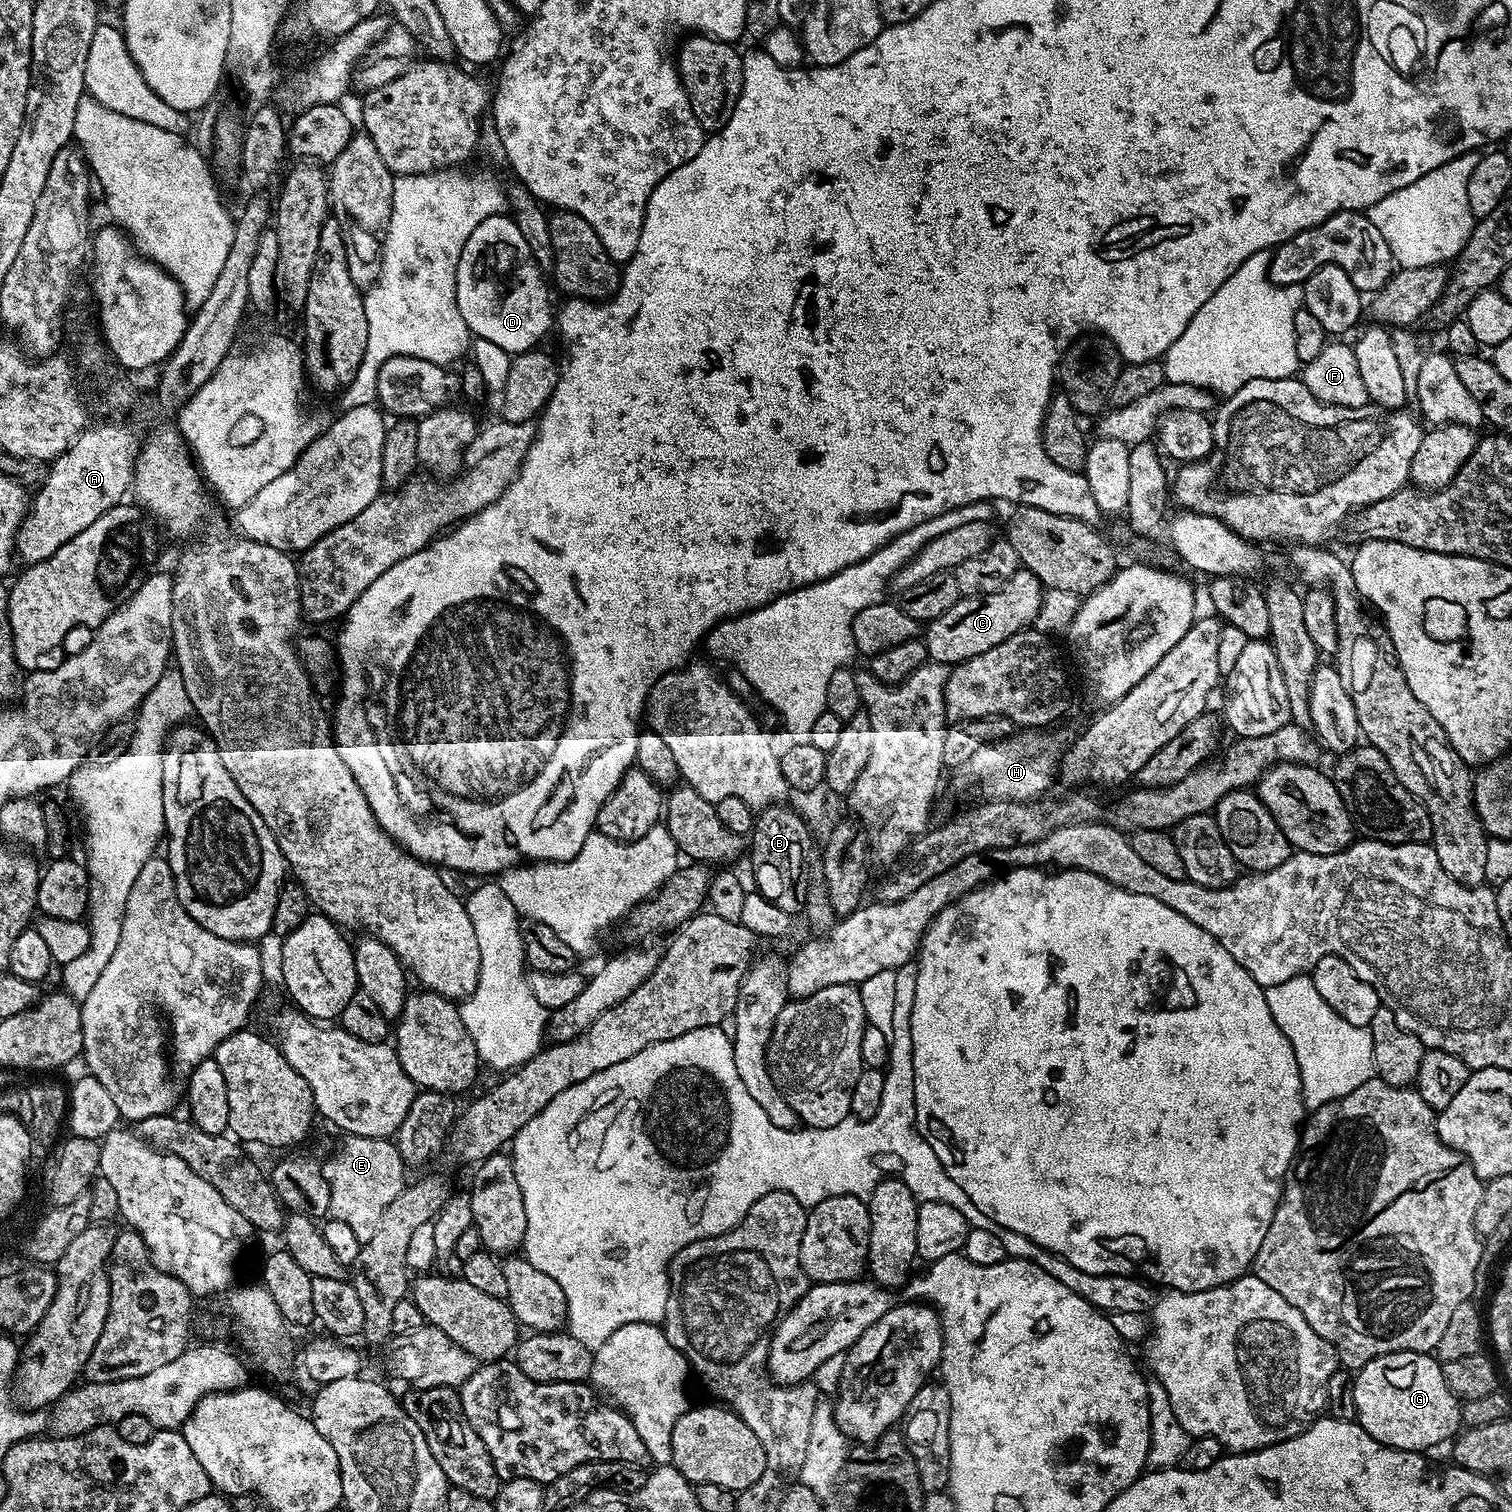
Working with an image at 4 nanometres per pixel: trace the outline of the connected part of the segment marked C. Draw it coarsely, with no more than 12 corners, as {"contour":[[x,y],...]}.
{"contour":[[1017,567],[989,596],[965,596],[922,632],[955,666],[1031,629],[1046,591]]}

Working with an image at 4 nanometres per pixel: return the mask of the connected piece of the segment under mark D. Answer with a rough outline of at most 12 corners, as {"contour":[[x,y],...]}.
{"contour":[[511,215],[486,218],[458,258],[467,328],[511,356],[554,324]]}

